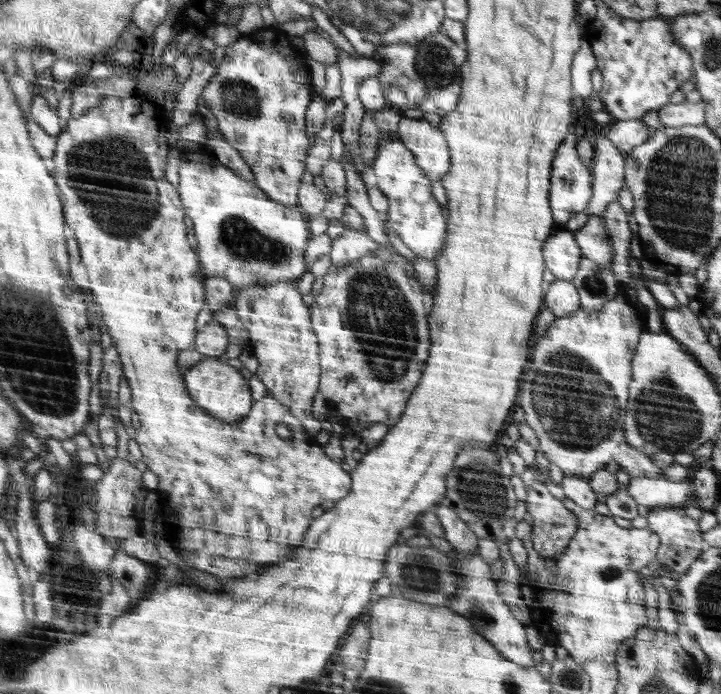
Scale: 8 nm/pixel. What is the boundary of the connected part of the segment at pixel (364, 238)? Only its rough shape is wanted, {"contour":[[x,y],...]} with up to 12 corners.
{"contour":[[345,229],[328,255],[343,267],[379,248],[366,232]]}

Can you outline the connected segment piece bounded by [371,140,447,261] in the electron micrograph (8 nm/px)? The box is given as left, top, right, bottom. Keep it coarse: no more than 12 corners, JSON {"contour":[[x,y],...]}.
{"contour":[[400,140],[371,164],[389,202],[386,225],[416,256],[435,261],[447,214]]}

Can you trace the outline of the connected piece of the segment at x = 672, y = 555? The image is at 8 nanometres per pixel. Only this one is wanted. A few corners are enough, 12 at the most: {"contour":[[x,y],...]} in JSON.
{"contour":[[682,507],[650,508],[658,565],[679,577],[701,555],[699,521]]}

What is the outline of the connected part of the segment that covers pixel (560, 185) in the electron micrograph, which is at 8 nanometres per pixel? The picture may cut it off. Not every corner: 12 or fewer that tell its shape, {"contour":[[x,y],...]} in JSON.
{"contour":[[569,134],[552,162],[550,206],[565,225],[593,198],[593,177]]}

